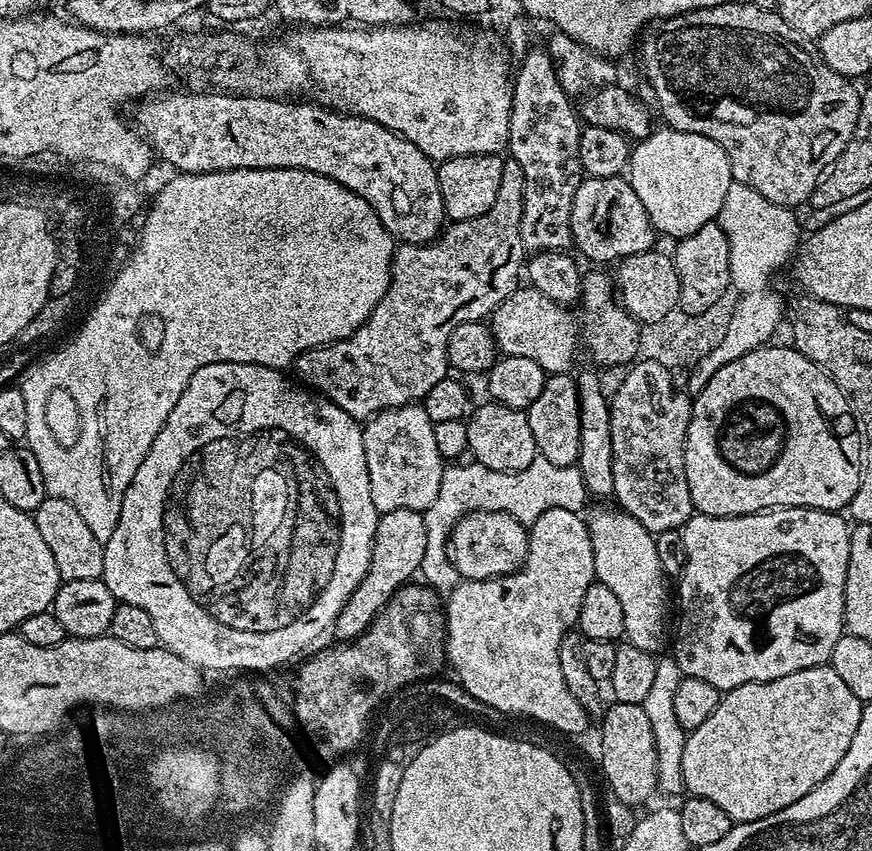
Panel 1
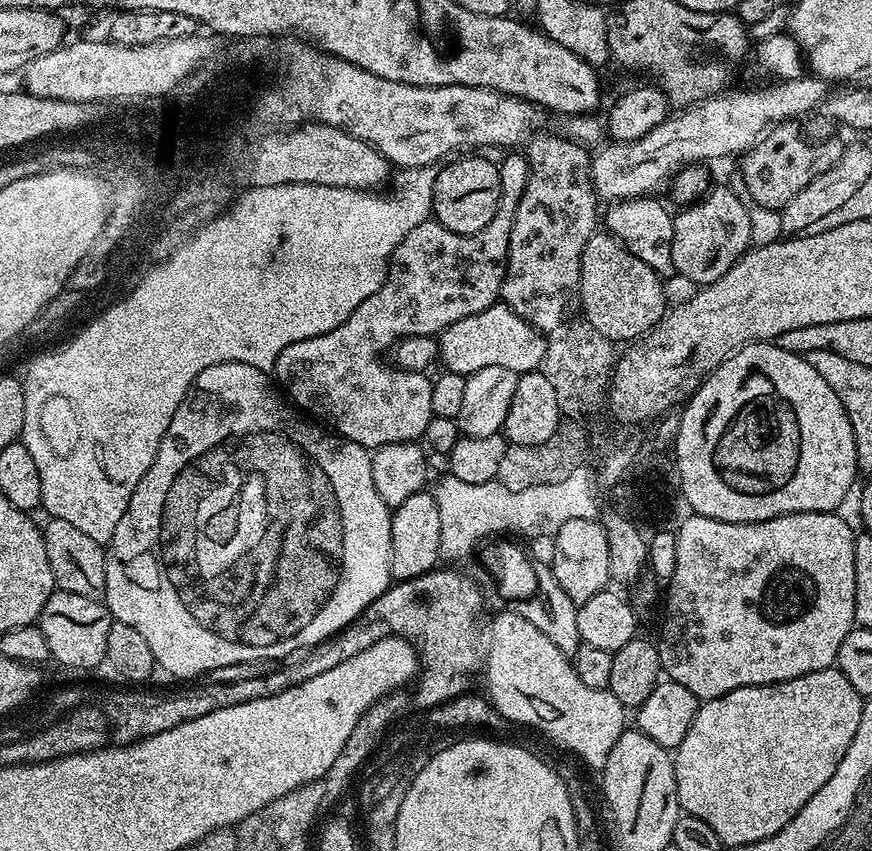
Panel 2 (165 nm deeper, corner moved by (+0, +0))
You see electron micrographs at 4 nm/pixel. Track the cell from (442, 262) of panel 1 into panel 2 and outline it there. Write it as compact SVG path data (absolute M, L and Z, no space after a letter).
M520 150L509 151L505 155L509 156L499 161L498 210L494 218L490 218L490 222L478 230L478 234L459 236L447 232L435 219L423 220L393 250L392 257L388 259L388 273L380 289L370 294L370 298L366 298L366 302L362 302L362 306L358 306L358 310L354 310L346 322L321 336L306 338L302 342L290 342L286 350L278 354L274 369L275 383L286 396L288 391L287 399L301 413L320 422L329 420L333 424L331 427L344 439L358 442L358 446L369 450L387 444L416 442L423 437L426 426L430 426L433 418L430 406L432 380L423 372L407 372L387 363L384 365L380 355L383 352L385 355L393 344L407 336L436 336L454 322L470 314L478 314L500 300L500 287L508 265L510 230L514 226L514 214L518 210L518 202L522 202L528 181L528 157L523 151L516 151Z

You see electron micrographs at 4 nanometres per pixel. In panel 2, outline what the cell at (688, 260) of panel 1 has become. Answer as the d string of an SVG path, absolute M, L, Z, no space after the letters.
M712 186L695 203L681 207L680 213L673 215L672 267L677 277L696 284L692 286L713 284L740 261L752 244L749 205L741 200L728 188Z

